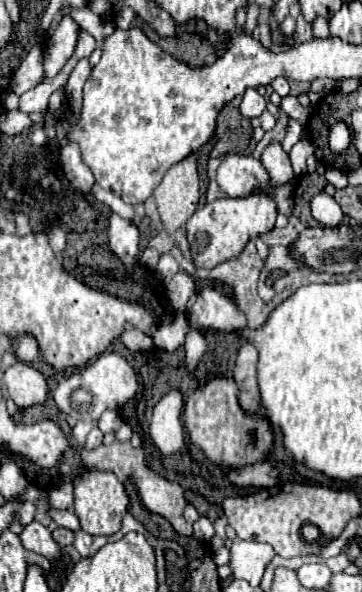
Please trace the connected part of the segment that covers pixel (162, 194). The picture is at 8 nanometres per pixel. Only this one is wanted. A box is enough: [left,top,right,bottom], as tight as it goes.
[154,154,200,256]

